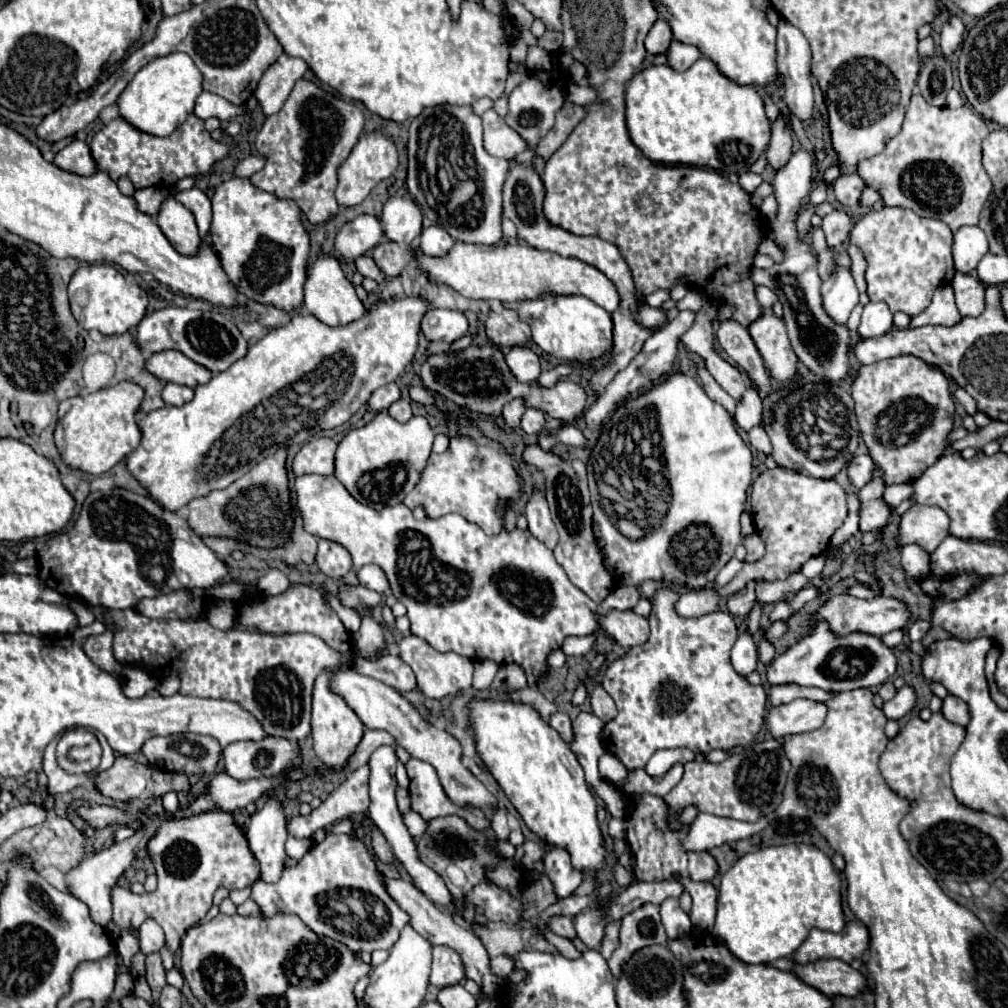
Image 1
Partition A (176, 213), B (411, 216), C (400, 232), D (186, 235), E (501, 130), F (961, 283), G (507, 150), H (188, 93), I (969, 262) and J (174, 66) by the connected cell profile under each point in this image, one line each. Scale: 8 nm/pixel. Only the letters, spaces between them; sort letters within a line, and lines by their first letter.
A D
B C
E G
F
H J
I

